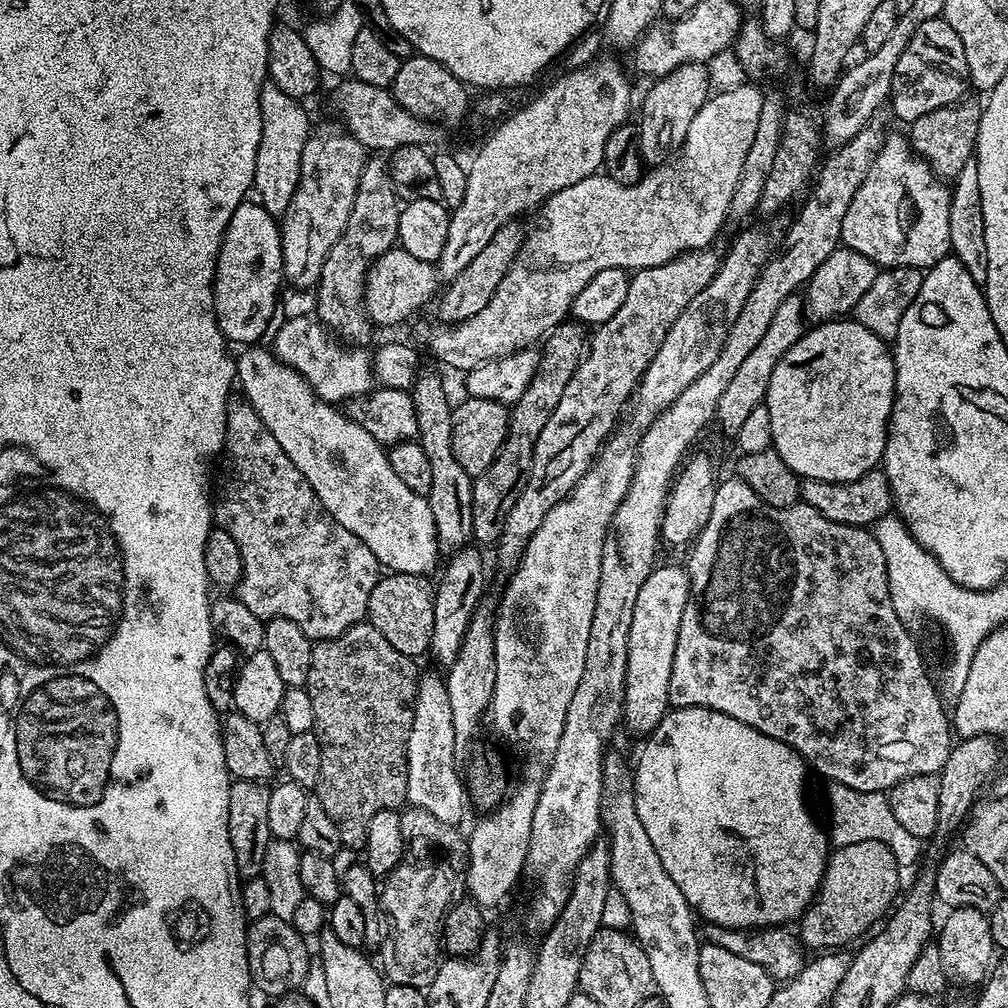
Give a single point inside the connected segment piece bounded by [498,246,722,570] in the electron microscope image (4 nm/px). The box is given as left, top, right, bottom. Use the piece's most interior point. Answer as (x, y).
(617, 352)

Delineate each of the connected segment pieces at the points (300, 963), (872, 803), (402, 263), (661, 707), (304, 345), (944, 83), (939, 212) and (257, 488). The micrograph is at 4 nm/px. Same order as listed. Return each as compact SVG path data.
M274 915L263 916L251 921L248 930L248 969L252 983L261 988L271 998L279 998L293 990L299 989L307 976L308 950L305 937L297 932L295 926Z
M829 783L828 787L828 820L832 823L830 840L836 848L845 848L854 842L882 842L895 858L901 869L915 865L922 856L922 842L914 834L908 833L898 818L894 818L894 810L890 810L887 795L883 792L863 792L850 786Z
M394 246L372 261L364 283L364 305L373 325L400 324L408 320L428 299L437 295L442 281L437 265L431 260L414 258L404 248Z
M664 564L653 568L642 582L642 590L638 590L638 598L634 601L634 618L630 618L630 638L626 650L626 686L624 687L625 725L629 724L636 732L647 734L653 732L662 722L662 718L670 711L668 703L668 687L670 686L670 670L674 670L674 646L678 646L678 626L682 626L682 610L686 610L686 602L690 594L690 578L687 567L676 564Z
M315 315L289 316L276 332L276 341L270 344L277 358L290 366L327 404L339 405L356 396L367 396L374 388L371 351L364 346L345 346L333 336Z
M932 19L918 26L898 59L894 68L890 107L898 119L911 122L922 118L922 114L930 114L930 110L957 104L965 99L967 92L964 91L969 91L969 88L966 50L962 50L962 38L954 34L954 26L944 19Z
M885 135L880 149L872 157L872 165L858 186L858 194L842 218L843 247L858 250L866 254L881 269L919 268L927 270L934 267L943 256L951 253L950 246L950 198L952 189L941 177L932 171L932 167L912 149L909 137Z
M232 398L228 401L228 417L226 418L226 434L224 435L223 451L228 452L228 468L232 473L228 476L228 481L224 484L220 496L214 500L214 520L219 527L224 528L234 538L234 542L240 547L242 562L244 563L244 572L238 584L234 588L235 595L243 602L255 616L267 622L274 618L290 618L290 622L298 625L303 632L308 635L308 639L315 642L318 640L329 640L335 636L343 634L351 624L361 623L367 617L368 603L370 602L370 590L374 590L376 581L381 575L382 569L378 561L374 558L374 554L370 554L370 549L366 546L366 542L362 542L362 538L358 538L354 534L350 534L350 530L346 530L346 526L338 526L331 522L320 524L320 516L322 517L322 509L320 499L314 494L314 490L310 486L310 482L306 482L306 478L298 470L298 466L294 466L288 461L288 455L282 450L282 446L278 446L274 434L270 434L270 430L266 430L266 426L262 422L262 418L258 418L258 414L254 410L254 406L250 406L247 400L243 398Z

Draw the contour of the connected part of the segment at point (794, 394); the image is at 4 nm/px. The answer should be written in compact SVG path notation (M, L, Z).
M837 318L827 322L817 323L809 327L786 354L774 366L774 374L770 374L770 386L764 395L764 405L770 412L770 434L772 435L771 447L794 470L797 476L804 480L825 480L826 482L846 482L866 474L883 461L884 447L888 441L888 421L892 418L892 404L896 400L896 363L892 360L892 353L889 345L883 340L879 340L866 326L862 326L855 318Z

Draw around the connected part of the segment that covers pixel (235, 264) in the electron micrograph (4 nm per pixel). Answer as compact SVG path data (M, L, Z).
M258 202L240 204L224 231L220 253L216 255L216 278L212 281L216 321L225 340L239 346L252 346L263 341L260 339L272 315L278 312L283 280L284 263L277 217L269 214Z

